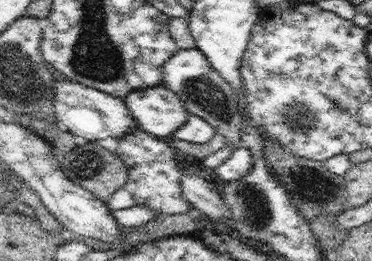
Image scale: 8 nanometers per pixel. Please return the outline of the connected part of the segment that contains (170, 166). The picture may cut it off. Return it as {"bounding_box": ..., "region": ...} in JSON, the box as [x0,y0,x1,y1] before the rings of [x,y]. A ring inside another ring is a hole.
{"bounding_box":[106,127,193,214],"region":[[[138,127],[128,136],[119,138],[116,151],[116,155],[128,168],[128,179],[125,186],[110,195],[109,202],[106,203],[110,210],[121,210],[138,204],[165,214],[181,214],[192,210],[193,206],[182,193],[182,172],[177,163],[180,157],[173,146]]]}

